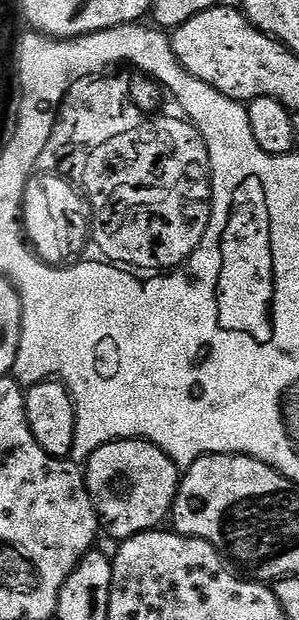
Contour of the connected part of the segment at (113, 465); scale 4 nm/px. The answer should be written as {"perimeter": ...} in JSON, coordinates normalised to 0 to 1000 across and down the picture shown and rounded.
{"perimeter":[[[378,711],[334,721],[284,745],[288,789],[314,808],[314,821],[328,827],[338,852],[365,865],[381,865],[395,873],[415,874],[458,860],[498,860],[525,855],[542,839],[572,832],[582,806],[595,797],[602,758],[595,748],[535,721],[502,711]]]}

